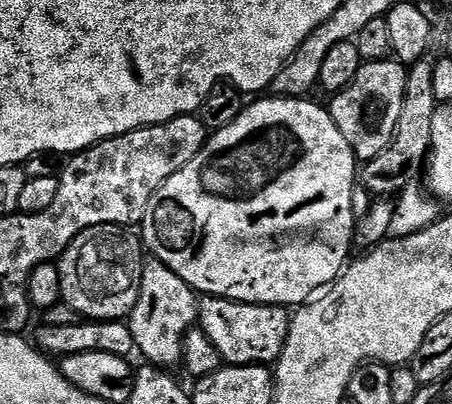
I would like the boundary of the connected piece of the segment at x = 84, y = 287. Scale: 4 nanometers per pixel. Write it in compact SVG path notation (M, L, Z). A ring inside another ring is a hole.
M91 227L78 237L64 250L58 260L60 276L62 277L62 302L70 305L85 320L118 319L127 320L132 314L134 305L140 296L142 273L146 262L146 248L139 238L132 236L131 230L122 227Z

